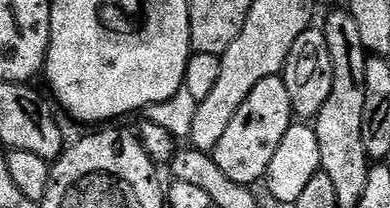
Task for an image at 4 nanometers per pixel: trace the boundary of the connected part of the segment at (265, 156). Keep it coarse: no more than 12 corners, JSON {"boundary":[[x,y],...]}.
{"boundary":[[281,75],[252,86],[213,150],[232,182],[265,177],[296,117]]}

